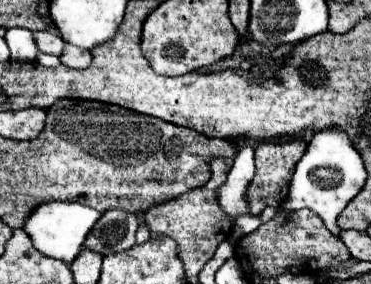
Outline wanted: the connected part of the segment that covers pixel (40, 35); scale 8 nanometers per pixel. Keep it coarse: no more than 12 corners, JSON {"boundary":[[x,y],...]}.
{"boundary":[[34,31],[40,51],[60,55],[64,41],[48,31]]}

